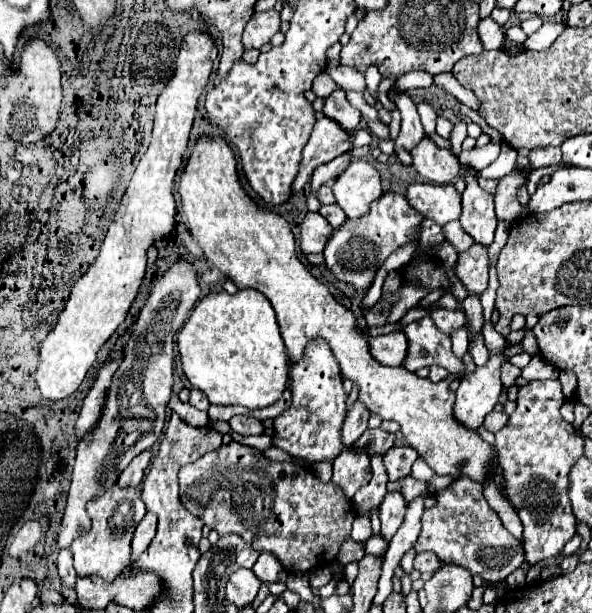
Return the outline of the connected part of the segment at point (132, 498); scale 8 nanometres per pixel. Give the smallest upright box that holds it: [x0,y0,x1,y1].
[69,484,145,582]

